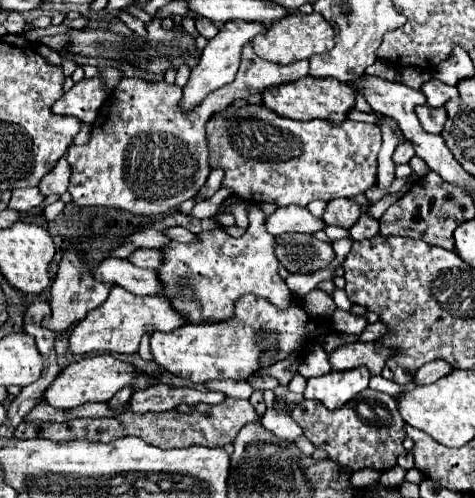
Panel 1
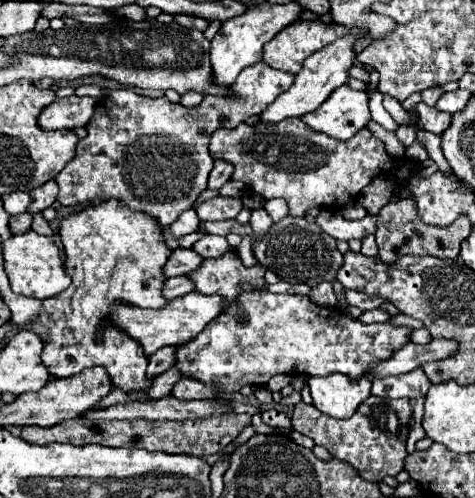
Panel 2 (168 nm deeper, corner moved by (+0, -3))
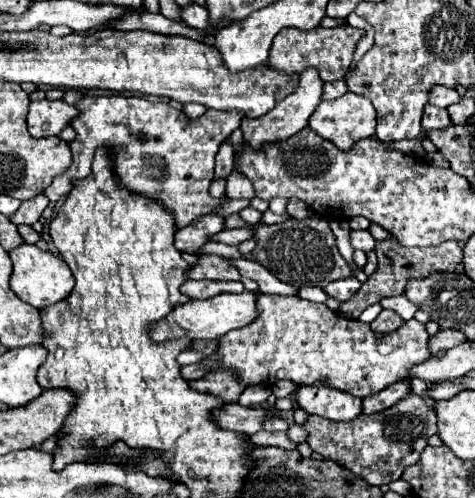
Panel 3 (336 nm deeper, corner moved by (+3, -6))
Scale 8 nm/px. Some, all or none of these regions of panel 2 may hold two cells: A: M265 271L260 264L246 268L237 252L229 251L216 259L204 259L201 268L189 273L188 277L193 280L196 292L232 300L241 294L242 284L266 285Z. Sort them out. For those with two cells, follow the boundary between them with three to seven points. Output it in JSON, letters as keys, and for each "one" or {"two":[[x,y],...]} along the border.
{"A":"one"}

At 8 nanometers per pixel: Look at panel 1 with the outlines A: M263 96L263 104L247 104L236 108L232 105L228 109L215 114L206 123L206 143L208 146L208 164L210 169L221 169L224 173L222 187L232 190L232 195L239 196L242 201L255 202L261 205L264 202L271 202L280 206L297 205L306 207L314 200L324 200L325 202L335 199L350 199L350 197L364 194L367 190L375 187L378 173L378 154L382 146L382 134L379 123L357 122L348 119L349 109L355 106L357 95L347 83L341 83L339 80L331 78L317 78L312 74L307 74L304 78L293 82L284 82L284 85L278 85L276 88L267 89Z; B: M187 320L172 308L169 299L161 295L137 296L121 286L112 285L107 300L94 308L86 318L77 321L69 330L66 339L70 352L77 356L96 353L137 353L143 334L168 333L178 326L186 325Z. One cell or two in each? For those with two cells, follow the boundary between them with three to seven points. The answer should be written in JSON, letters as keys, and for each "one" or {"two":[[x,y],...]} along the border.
{"A":{"two":[[263,103],[277,114],[293,119],[320,118],[333,124],[347,119]]},"B":"one"}

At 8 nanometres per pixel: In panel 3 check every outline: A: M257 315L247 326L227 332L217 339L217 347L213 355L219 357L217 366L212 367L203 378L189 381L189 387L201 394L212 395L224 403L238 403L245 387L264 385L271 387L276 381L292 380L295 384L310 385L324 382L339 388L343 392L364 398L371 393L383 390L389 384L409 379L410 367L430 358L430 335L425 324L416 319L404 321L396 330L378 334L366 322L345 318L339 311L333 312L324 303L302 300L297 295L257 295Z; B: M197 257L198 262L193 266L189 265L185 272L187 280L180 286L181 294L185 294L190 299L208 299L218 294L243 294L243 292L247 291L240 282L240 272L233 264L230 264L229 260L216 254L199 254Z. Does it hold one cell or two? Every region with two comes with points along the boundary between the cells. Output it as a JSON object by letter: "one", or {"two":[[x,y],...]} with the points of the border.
{"A":{"two":[[209,373],[230,371],[245,386]]},"B":{"two":[[187,279],[213,279],[239,281]]}}

